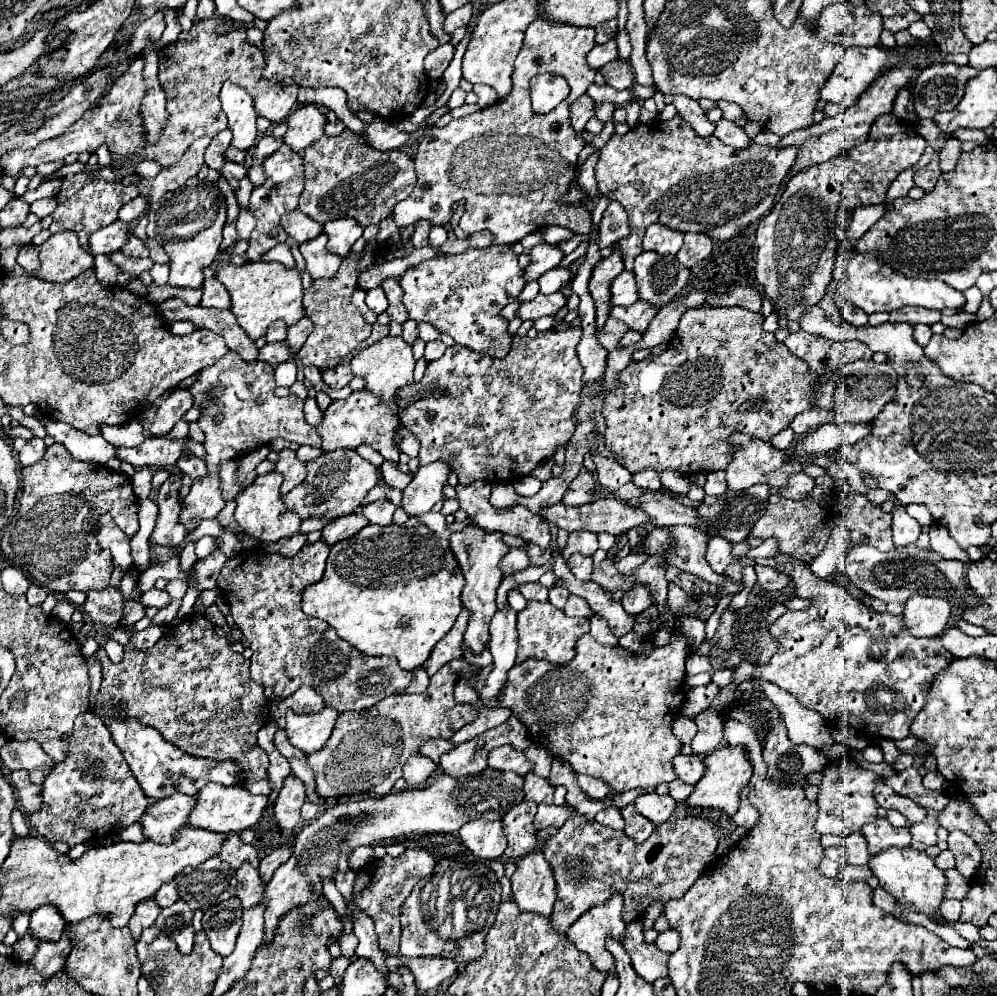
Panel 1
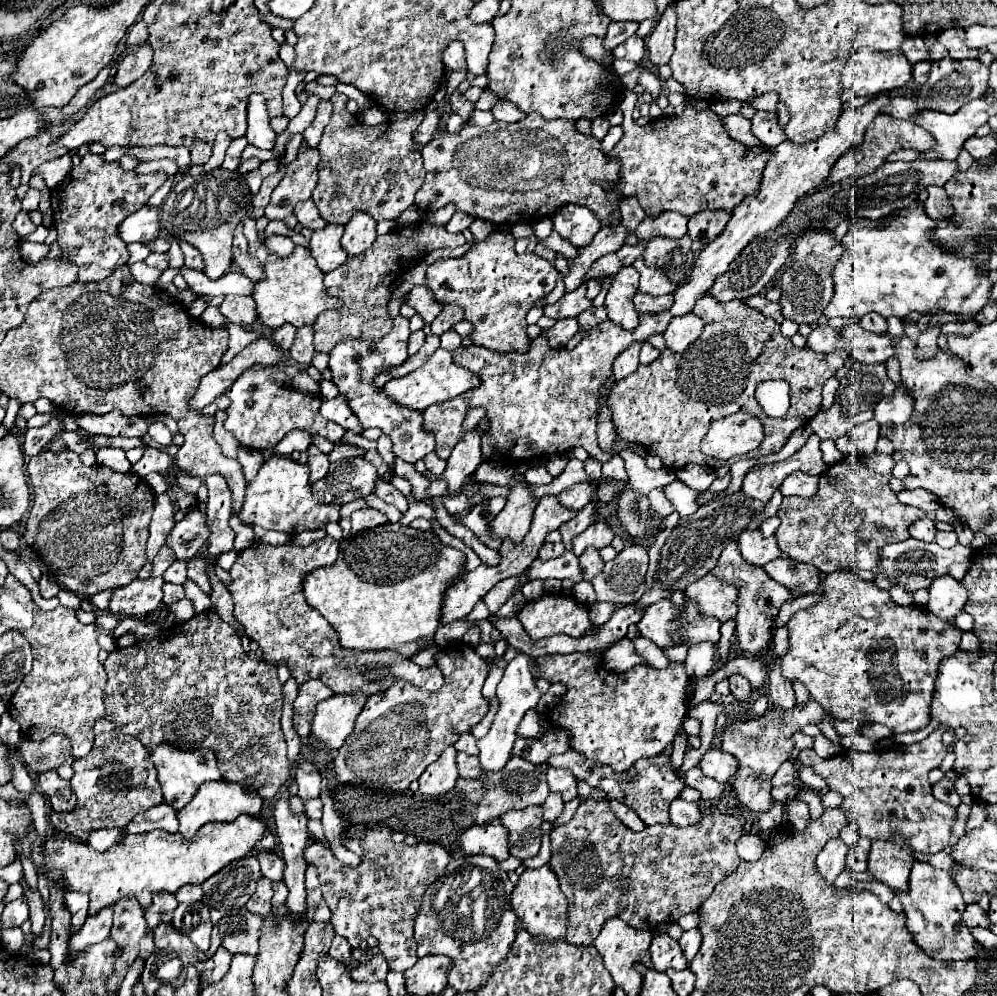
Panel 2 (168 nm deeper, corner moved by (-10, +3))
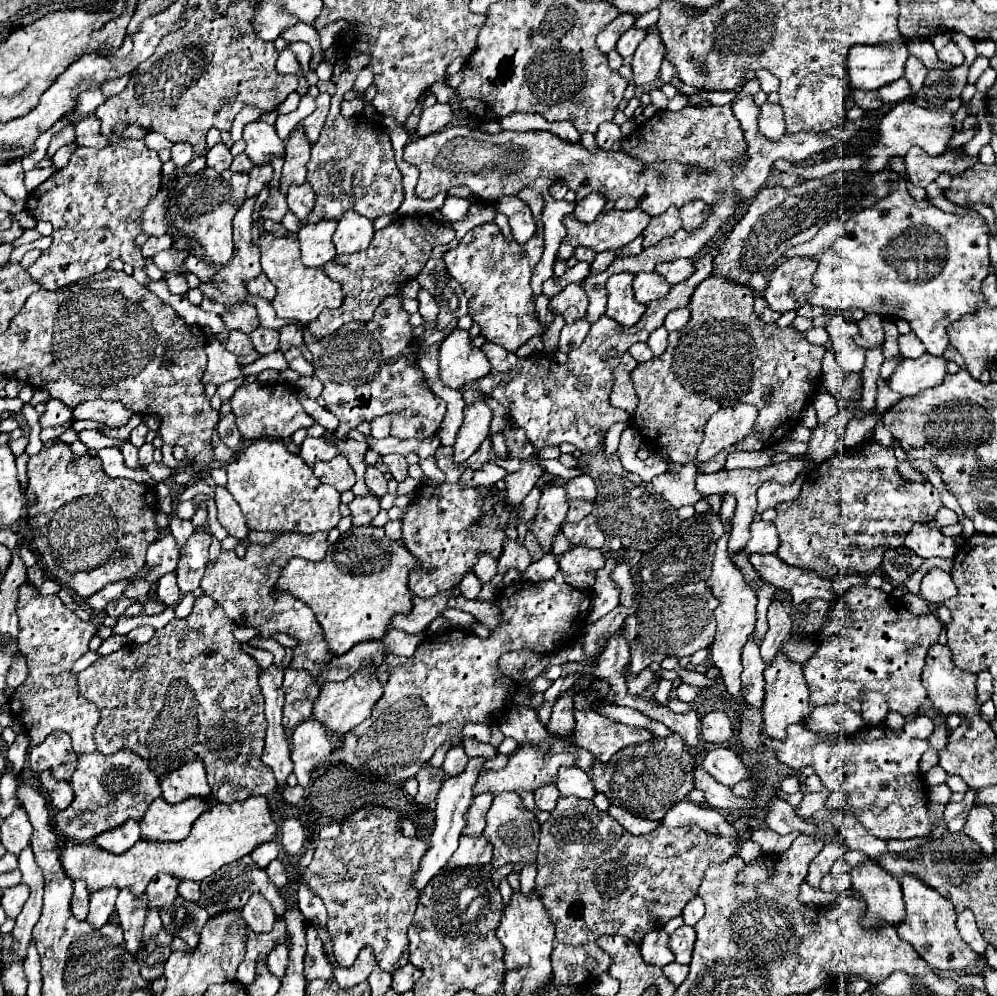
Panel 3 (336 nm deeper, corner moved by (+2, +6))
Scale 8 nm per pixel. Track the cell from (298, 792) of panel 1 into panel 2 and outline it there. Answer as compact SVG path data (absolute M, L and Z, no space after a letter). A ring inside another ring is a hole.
M303 762L295 768L295 782L299 786L299 792L297 796L301 800L309 800L309 798L317 798L319 796L319 790L321 790L321 776L315 768L315 764L311 762Z

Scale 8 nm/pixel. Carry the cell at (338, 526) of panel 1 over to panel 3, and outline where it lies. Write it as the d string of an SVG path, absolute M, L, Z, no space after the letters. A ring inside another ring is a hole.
M365 495L365 497L355 497L353 503L349 505L353 525L369 525L373 517L379 513L379 497L375 495Z

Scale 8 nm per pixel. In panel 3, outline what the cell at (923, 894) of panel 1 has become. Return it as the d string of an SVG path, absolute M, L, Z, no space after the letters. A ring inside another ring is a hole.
M903 877L901 879L901 891L903 891L903 901L905 901L905 921L897 927L897 933L901 939L911 943L915 951L933 967L933 969L953 969L953 971L963 971L969 965L977 963L981 957L967 947L967 943L961 939L955 919L957 913L951 907L947 899L943 899L937 891L931 891L925 883L919 883L915 877Z

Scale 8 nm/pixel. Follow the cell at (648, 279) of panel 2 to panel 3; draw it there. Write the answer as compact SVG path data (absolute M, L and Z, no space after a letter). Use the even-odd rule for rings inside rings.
M673 259L673 261L661 263L655 271L661 273L671 285L675 285L675 283L687 281L691 277L691 273L695 271L695 265L691 259Z

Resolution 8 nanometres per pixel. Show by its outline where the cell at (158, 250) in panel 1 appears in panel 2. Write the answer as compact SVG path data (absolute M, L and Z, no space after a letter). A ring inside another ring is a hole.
M179 242L179 248L183 252L183 260L187 268L195 268L195 270L203 270L203 258L199 254L199 250L195 250L191 244L187 242Z

